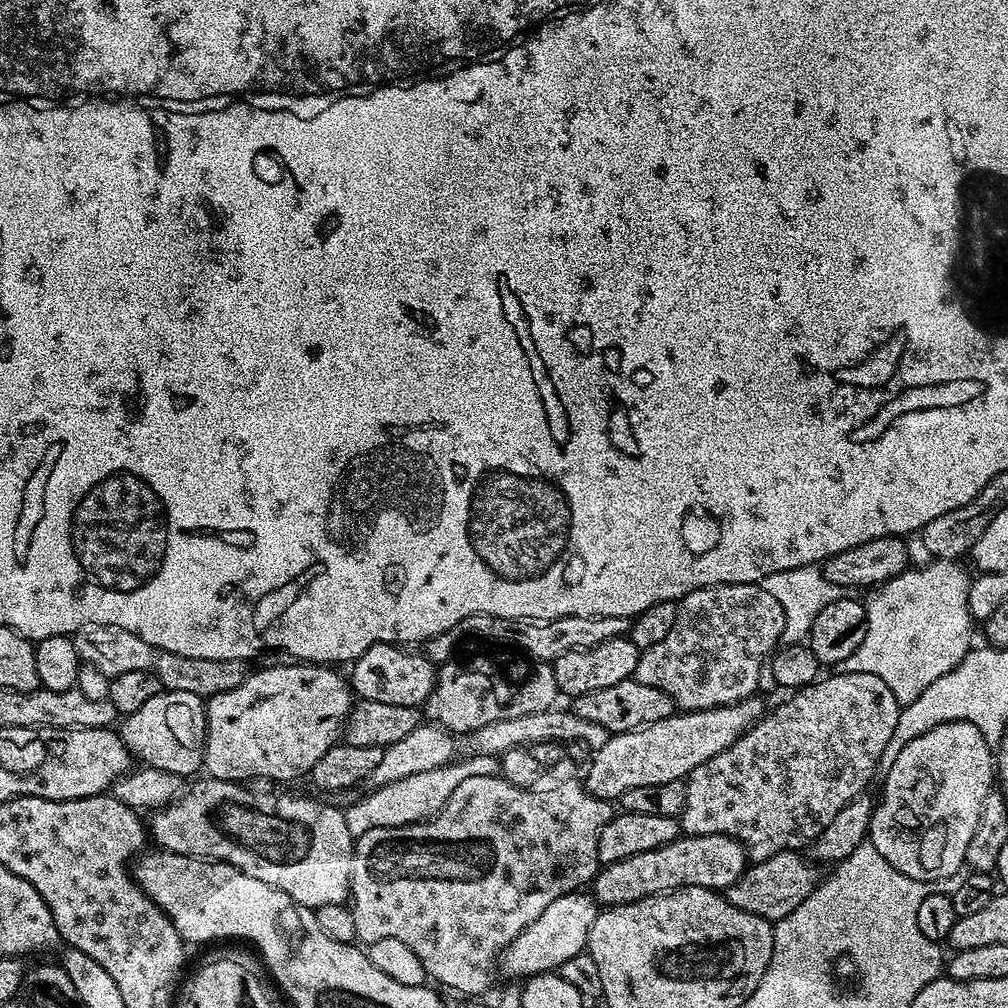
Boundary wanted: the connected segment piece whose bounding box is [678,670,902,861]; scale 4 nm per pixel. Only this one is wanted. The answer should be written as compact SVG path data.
M843 670L837 672L837 676L826 677L827 675L825 675L823 678L817 679L815 684L807 684L795 694L789 695L792 697L785 704L778 705L773 712L772 709L765 711L764 716L752 729L743 732L730 747L722 750L720 754L714 754L714 758L702 762L702 766L698 766L689 774L686 778L686 804L678 817L683 835L709 836L710 834L718 834L719 836L733 836L739 844L744 845L747 855L753 861L765 860L779 852L807 849L812 840L818 838L818 834L822 830L826 830L826 826L830 826L830 822L834 822L835 816L850 801L856 799L867 789L864 787L867 786L872 771L877 770L878 762L888 750L890 734L894 734L894 725L898 722L898 714L902 705L894 698L890 686L886 686L886 682L882 682L882 678L878 678L875 674L845 672Z

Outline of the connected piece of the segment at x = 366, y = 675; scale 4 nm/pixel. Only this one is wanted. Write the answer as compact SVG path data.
M375 644L370 646L370 650L366 650L358 659L351 661L350 687L353 693L361 700L387 702L390 706L406 706L407 708L419 709L427 700L430 690L434 686L438 668L427 656L423 654L415 656L412 652L415 651L405 650L395 644Z

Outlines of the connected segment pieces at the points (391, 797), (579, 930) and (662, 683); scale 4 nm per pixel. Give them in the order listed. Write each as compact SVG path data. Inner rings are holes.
M469 755L468 760L457 759L440 768L426 770L424 773L410 774L409 777L399 778L398 781L373 787L369 796L361 798L357 804L343 809L344 821L348 827L347 835L355 838L366 834L375 828L397 828L407 824L416 824L420 820L426 820L429 816L435 816L442 810L442 806L458 790L458 785L466 782L466 778L475 776L491 776L497 771L498 760L495 756Z
M577 890L554 899L526 930L507 944L496 962L499 973L501 970L505 979L524 980L538 973L561 969L562 964L585 951L590 926L600 910L591 895L582 893Z
M759 583L715 584L709 588L696 588L690 594L686 594L684 599L677 603L677 620L670 627L670 632L666 634L666 638L641 651L634 678L646 686L656 686L658 690L662 690L672 699L673 705L675 705L677 709L686 712L697 712L698 710L706 710L707 708L717 708L718 706L726 706L727 704L738 702L739 700L745 700L745 698L753 695L753 693L757 691L756 687L761 687L760 671L766 667L766 661L780 644L780 635L782 634L783 625L784 615L782 614L782 606L778 606L778 601L775 600L774 594L766 594L766 590L762 590Z

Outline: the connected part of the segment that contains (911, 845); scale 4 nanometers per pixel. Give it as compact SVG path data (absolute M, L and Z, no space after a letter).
M950 722L926 730L896 755L884 772L884 789L875 801L868 840L902 874L925 882L950 878L965 867L966 846L978 827L978 818L986 802L986 794L994 788L994 748L982 738L982 730L970 722Z

